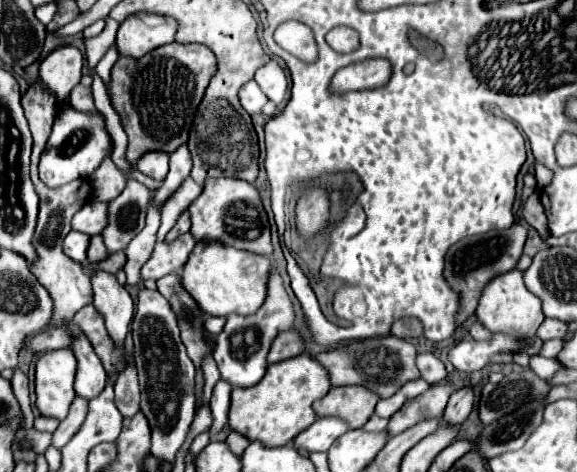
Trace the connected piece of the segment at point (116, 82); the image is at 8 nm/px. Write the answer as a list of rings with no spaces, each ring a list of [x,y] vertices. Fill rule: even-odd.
[[[177,42],[161,46],[139,60],[125,56],[117,60],[111,70],[109,96],[129,136],[127,160],[131,164],[135,164],[135,160],[149,150],[175,152],[187,142],[189,124],[193,124],[205,88],[217,72],[215,68],[217,60],[207,46]]]

